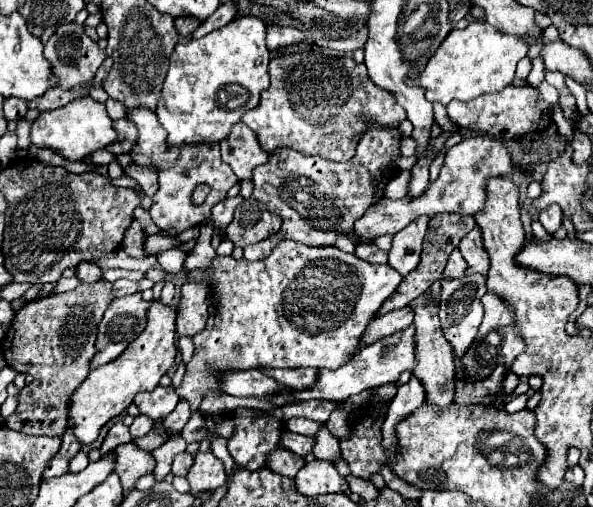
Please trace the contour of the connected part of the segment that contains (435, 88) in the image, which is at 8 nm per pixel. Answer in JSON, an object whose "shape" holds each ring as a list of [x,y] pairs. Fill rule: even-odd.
{"shape":[[[472,21],[466,29],[452,29],[428,61],[424,73],[408,83],[422,85],[428,101],[440,101],[444,105],[448,105],[452,99],[470,101],[478,95],[496,93],[512,85],[516,63],[528,55],[528,49],[530,45],[522,37],[502,37],[502,33],[490,23]]]}

